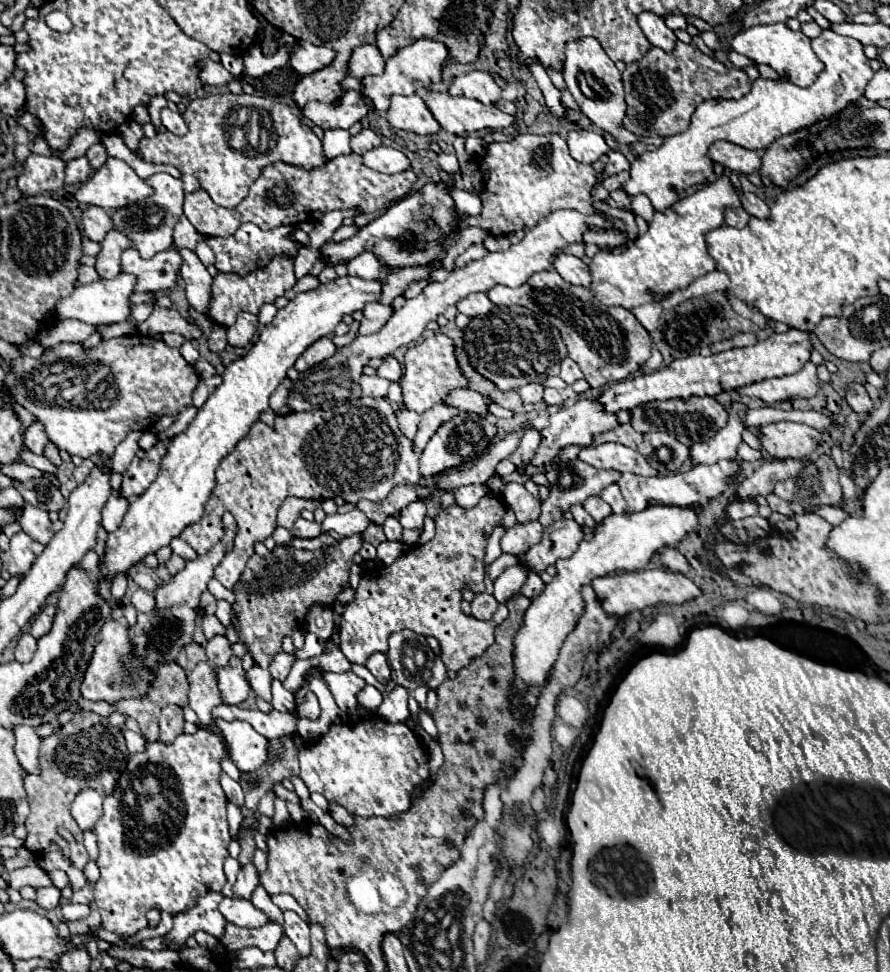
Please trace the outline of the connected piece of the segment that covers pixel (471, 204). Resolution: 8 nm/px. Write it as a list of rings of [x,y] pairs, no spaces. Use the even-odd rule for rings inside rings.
[[[452,191],[452,197],[456,201],[456,209],[460,213],[468,213],[468,215],[480,215],[480,209],[482,209],[482,201],[480,197],[476,195],[470,195],[466,191]]]

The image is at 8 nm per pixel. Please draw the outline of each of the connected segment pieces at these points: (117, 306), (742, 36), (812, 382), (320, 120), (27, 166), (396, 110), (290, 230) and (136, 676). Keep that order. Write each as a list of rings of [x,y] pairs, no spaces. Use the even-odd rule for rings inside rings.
[[[120,273],[116,279],[100,279],[90,285],[78,285],[72,295],[58,301],[58,319],[80,319],[90,325],[112,325],[130,317],[130,295],[134,293],[136,277]]]
[[[772,23],[772,25],[756,25],[752,29],[740,31],[732,39],[732,49],[738,53],[744,53],[750,57],[756,65],[770,65],[778,71],[780,77],[790,79],[792,83],[800,87],[808,87],[816,81],[818,73],[824,69],[822,61],[816,57],[816,53],[810,47],[810,39],[802,31],[792,31],[784,23]]]
[[[806,363],[804,369],[794,373],[794,375],[764,379],[764,381],[746,385],[744,389],[736,389],[736,391],[742,393],[742,395],[748,395],[752,399],[762,399],[768,405],[770,403],[778,403],[778,401],[814,397],[818,393],[816,365],[814,363]]]
[[[346,91],[338,103],[308,103],[302,115],[322,129],[350,129],[356,121],[364,119],[372,111],[372,105],[360,97],[360,91]]]
[[[30,155],[24,163],[24,171],[18,177],[18,189],[22,197],[38,195],[42,191],[58,191],[64,185],[66,163],[58,157]]]
[[[392,95],[392,105],[386,117],[392,127],[416,135],[436,135],[440,131],[440,123],[432,117],[420,95]]]
[[[244,223],[238,227],[238,231],[226,239],[222,237],[206,237],[204,241],[210,245],[210,249],[216,255],[216,269],[220,273],[234,273],[234,275],[248,275],[256,269],[264,269],[268,265],[268,261],[276,255],[286,255],[286,257],[296,257],[300,243],[292,239],[296,229],[304,229],[310,231],[310,223],[302,223],[302,225],[284,225],[284,227],[276,227],[270,231],[260,229],[254,223]]]
[[[108,619],[102,625],[100,639],[102,641],[96,643],[92,661],[86,669],[84,681],[80,685],[82,697],[90,699],[90,701],[106,701],[112,705],[120,699],[146,697],[150,683],[156,679],[156,673],[152,669],[140,669],[140,665],[136,665],[136,657],[132,657],[132,641],[128,641],[128,627],[120,621]]]

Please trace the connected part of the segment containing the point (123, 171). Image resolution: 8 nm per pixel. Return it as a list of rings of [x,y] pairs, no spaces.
[[[114,157],[108,161],[76,191],[76,201],[98,205],[104,209],[120,209],[152,195],[152,187],[140,179],[134,169]]]

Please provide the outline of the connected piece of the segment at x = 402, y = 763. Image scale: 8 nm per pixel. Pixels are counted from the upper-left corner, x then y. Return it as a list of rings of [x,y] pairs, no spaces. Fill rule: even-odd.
[[[380,719],[376,723],[360,721],[360,723],[342,723],[332,725],[326,735],[322,735],[314,745],[300,751],[300,779],[310,789],[310,793],[322,793],[328,801],[334,801],[342,805],[346,811],[358,817],[394,817],[410,809],[412,791],[418,785],[424,785],[428,781],[428,755],[422,741],[414,735],[414,731],[406,723],[388,723],[384,729],[378,727]]]

